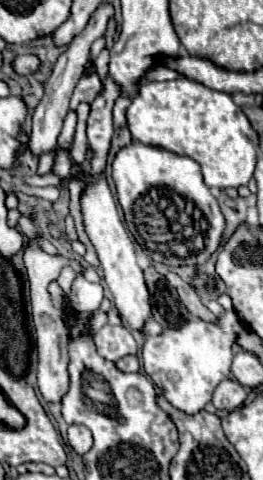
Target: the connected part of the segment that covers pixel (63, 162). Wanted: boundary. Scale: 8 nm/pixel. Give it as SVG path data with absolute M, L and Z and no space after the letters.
M58 152L58 158L56 158L56 164L54 164L54 170L52 172L56 172L56 174L60 174L60 176L68 176L70 174L70 168L72 168L72 164L70 164L70 154L68 152Z

